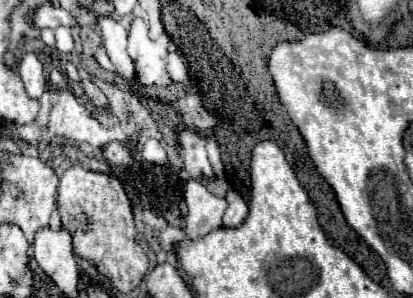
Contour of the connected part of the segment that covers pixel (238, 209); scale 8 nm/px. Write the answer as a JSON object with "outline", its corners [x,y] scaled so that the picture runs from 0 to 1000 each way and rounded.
{"outline":[[[554,634],[545,668],[550,668],[554,695],[550,695],[545,728],[540,728],[540,762],[579,762],[593,742],[598,715],[603,715],[603,695],[588,674],[588,661],[574,641],[564,641],[564,634]]]}

